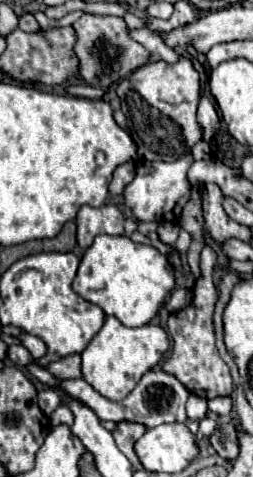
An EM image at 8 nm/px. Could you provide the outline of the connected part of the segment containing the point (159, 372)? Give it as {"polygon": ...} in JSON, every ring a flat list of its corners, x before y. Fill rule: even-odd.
{"polygon":[[151,369,141,377,137,387,139,389,133,389,127,399,123,399,121,403,113,403,113,401,105,399,103,395,99,395,97,391,93,391,93,387,85,379,67,379,65,381,65,391,69,391,69,395,73,395,75,399,81,399,85,405,89,405,101,421,115,421,115,423,129,421,129,423,141,423,145,427,157,427,163,423,177,423,177,421,185,423,187,421,185,401,191,393,173,375,165,373,163,369]]}

